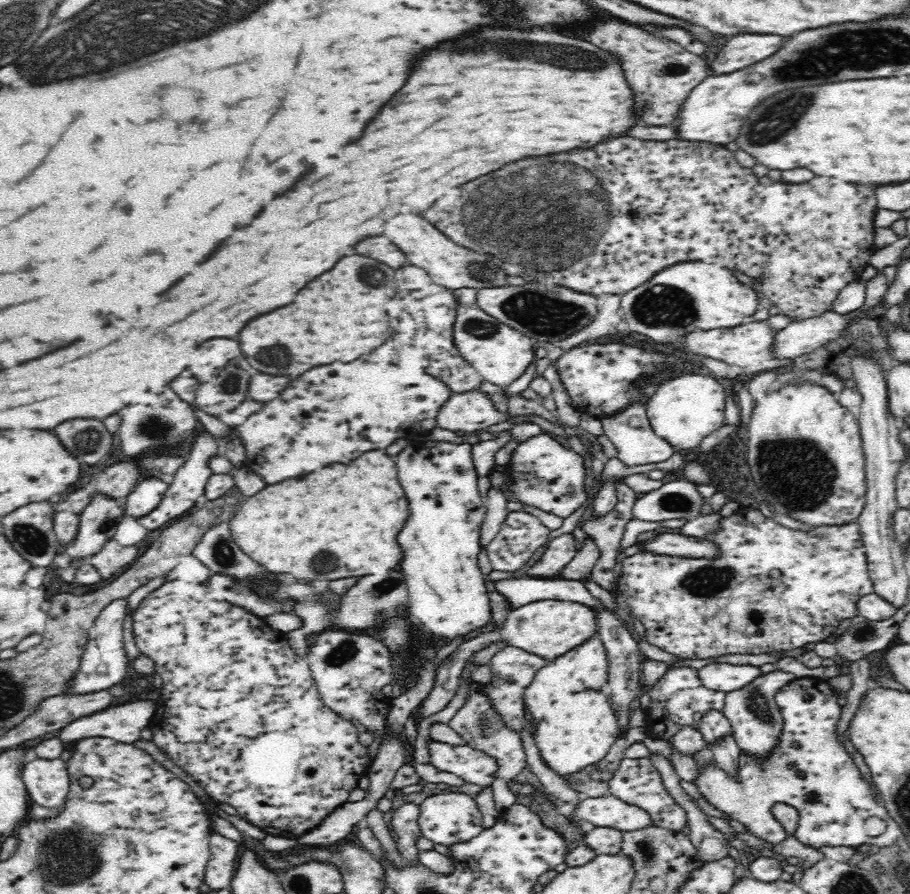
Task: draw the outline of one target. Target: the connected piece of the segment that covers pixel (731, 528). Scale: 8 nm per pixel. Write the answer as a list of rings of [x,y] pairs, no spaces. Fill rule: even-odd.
[[[741,506],[734,514],[722,518],[722,528],[718,532],[706,536],[706,539],[720,545],[720,558],[708,560],[706,558],[681,557],[641,549],[636,554],[625,557],[619,564],[620,576],[617,578],[616,589],[620,590],[620,594],[624,596],[626,606],[644,625],[643,639],[648,644],[678,658],[704,660],[704,658],[718,658],[724,654],[772,654],[802,648],[810,642],[818,643],[831,640],[842,620],[856,616],[858,599],[865,594],[874,593],[873,584],[867,571],[865,548],[861,543],[859,526],[856,521],[836,526],[816,526],[810,531],[801,531],[784,527],[760,511]]]

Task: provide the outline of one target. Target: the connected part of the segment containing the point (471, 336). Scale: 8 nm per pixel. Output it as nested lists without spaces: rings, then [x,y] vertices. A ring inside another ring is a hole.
[[[472,306],[458,308],[454,322],[453,343],[460,356],[480,372],[484,381],[496,384],[502,389],[519,379],[529,365],[536,361],[536,342],[533,339]]]

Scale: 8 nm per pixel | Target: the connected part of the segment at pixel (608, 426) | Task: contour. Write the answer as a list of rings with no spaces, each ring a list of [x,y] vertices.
[[[633,405],[622,412],[618,412],[614,416],[606,416],[601,419],[603,434],[618,449],[618,459],[630,467],[638,464],[658,464],[658,462],[666,462],[676,452],[670,442],[661,438],[654,431],[652,424],[650,424],[650,419],[646,416],[646,410],[640,408],[640,406],[644,405]]]

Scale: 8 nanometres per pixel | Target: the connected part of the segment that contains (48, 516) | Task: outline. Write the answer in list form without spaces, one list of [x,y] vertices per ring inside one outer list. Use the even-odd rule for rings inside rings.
[[[32,502],[27,506],[16,509],[2,518],[4,524],[4,534],[8,536],[8,540],[12,546],[18,550],[26,560],[31,561],[32,566],[46,566],[51,568],[53,566],[52,560],[57,556],[59,540],[56,536],[55,527],[55,510],[52,502]],[[22,526],[24,532],[20,532],[18,536],[18,528]]]

